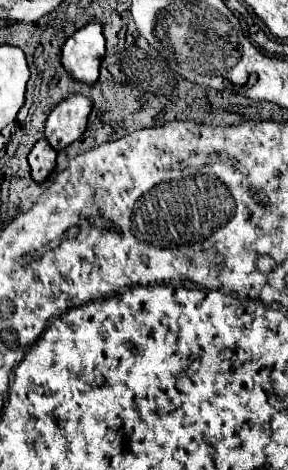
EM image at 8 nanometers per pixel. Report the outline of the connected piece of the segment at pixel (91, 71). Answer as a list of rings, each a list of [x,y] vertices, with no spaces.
[[[91,22],[67,38],[61,52],[65,72],[77,82],[95,84],[99,78],[101,58],[105,56],[105,36],[101,24]]]

